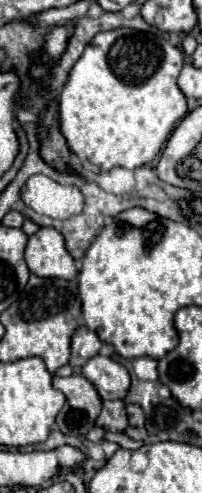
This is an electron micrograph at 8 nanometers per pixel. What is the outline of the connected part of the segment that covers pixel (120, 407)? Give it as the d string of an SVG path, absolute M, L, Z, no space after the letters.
M106 400L102 402L102 412L96 420L108 432L124 432L128 428L128 414L124 400Z

